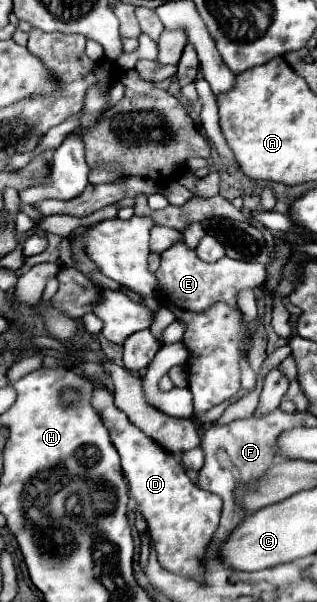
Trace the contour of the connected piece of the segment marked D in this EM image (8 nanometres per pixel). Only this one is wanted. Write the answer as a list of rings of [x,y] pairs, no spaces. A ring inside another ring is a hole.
[[[96,385],[92,405],[102,415],[102,421],[110,431],[110,439],[120,453],[122,471],[130,485],[130,495],[140,503],[160,565],[172,573],[200,579],[204,571],[202,557],[208,541],[212,539],[212,533],[218,527],[222,499],[214,493],[198,489],[184,473],[184,467],[178,463],[180,459],[176,455],[164,451],[156,441],[148,439],[128,421],[122,411],[114,407],[114,395],[110,391]]]

